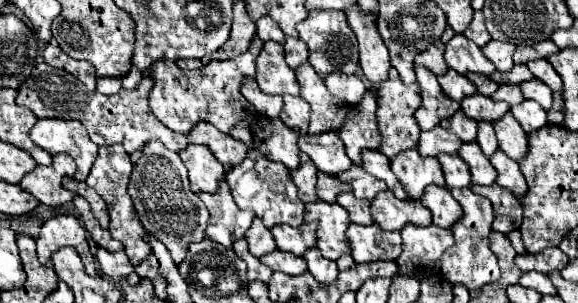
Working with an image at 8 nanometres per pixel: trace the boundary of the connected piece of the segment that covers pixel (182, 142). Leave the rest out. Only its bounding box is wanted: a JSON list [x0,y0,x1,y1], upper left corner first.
[17,72,189,154]

